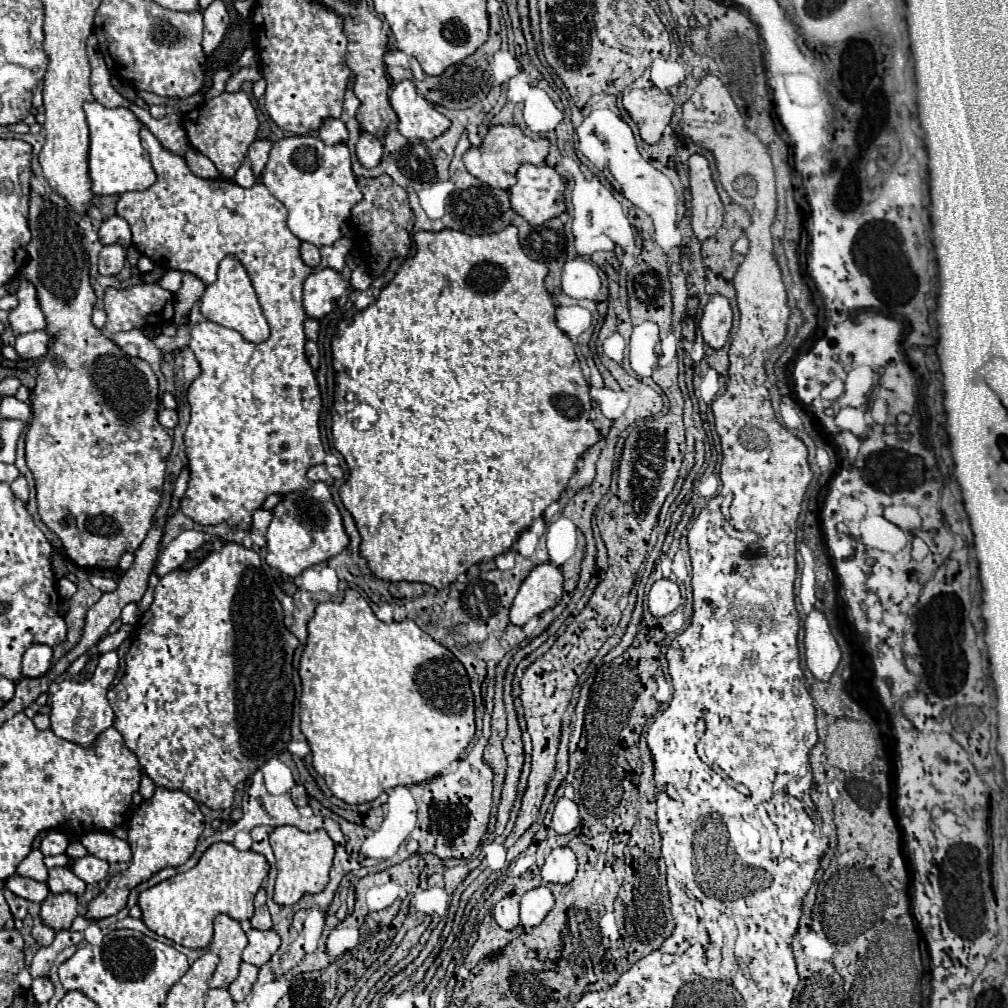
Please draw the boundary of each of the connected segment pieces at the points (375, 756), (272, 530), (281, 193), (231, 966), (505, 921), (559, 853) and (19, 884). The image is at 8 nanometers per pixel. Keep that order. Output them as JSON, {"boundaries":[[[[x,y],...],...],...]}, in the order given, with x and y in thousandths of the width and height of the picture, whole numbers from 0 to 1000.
{"boundaries":[[[[345,584],[337,598],[325,596],[325,598],[317,598],[313,602],[313,610],[306,618],[306,638],[304,638],[300,654],[298,654],[298,674],[300,674],[300,693],[298,693],[300,719],[298,719],[298,723],[308,737],[312,763],[321,771],[325,783],[335,793],[339,793],[341,797],[347,797],[347,799],[349,797],[365,797],[365,795],[373,793],[377,787],[381,787],[389,781],[395,781],[395,779],[407,781],[407,779],[427,775],[429,771],[433,771],[440,763],[444,763],[448,759],[448,755],[452,755],[456,751],[456,747],[464,741],[464,737],[468,735],[468,731],[472,727],[470,689],[468,689],[466,674],[462,670],[460,660],[448,650],[448,646],[438,642],[437,638],[433,638],[411,616],[399,616],[399,618],[385,620],[385,618],[379,618],[377,614],[373,614],[365,596],[351,584]]],[[[312,479],[304,487],[286,489],[284,495],[276,499],[270,507],[272,507],[272,513],[264,527],[264,537],[266,537],[264,557],[268,563],[278,564],[282,570],[294,572],[302,564],[313,559],[325,557],[327,553],[339,549],[345,543],[347,535],[341,527],[337,507],[329,497],[329,491],[323,479]]],[[[290,134],[274,140],[258,180],[284,203],[288,229],[298,239],[306,239],[313,245],[329,243],[339,235],[339,219],[347,215],[349,205],[359,197],[349,172],[345,146],[341,142],[325,146],[319,138],[310,134]]],[[[216,908],[212,912],[212,932],[206,939],[210,945],[218,949],[218,955],[208,971],[208,979],[226,981],[228,975],[236,967],[236,959],[240,955],[240,943],[244,939],[244,926],[240,924],[238,916],[226,908]]],[[[500,890],[492,896],[490,900],[490,912],[492,916],[502,922],[510,924],[516,918],[516,904],[514,904],[514,894],[508,890]]],[[[554,840],[550,842],[540,860],[538,860],[538,872],[542,876],[556,876],[556,878],[563,878],[569,870],[571,870],[571,848],[565,840]]],[[[12,868],[8,874],[6,874],[6,880],[16,886],[18,890],[24,890],[28,894],[36,894],[36,896],[42,896],[50,882],[46,876],[36,876],[34,872],[16,872],[16,868]]]]}

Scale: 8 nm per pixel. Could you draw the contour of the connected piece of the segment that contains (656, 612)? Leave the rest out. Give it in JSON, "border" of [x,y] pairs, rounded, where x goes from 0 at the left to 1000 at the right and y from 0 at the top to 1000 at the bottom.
{"border":[[[653,574],[643,590],[643,602],[649,612],[659,612],[675,600],[675,584],[665,574]]]}

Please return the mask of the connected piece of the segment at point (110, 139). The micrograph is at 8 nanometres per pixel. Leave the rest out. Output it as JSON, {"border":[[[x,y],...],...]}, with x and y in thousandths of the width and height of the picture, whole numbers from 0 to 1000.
{"border":[[[97,100],[83,102],[83,112],[89,126],[89,178],[93,193],[119,193],[125,189],[143,189],[155,182],[149,156],[139,142],[143,122],[127,108],[107,108]]]}

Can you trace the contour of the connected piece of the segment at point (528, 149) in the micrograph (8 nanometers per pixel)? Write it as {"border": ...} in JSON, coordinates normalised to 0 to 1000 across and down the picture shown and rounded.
{"border":[[[490,124],[476,146],[466,146],[460,154],[462,168],[478,182],[494,188],[506,188],[512,182],[512,170],[518,162],[538,164],[544,154],[544,138],[528,138],[518,132],[514,124]]]}

